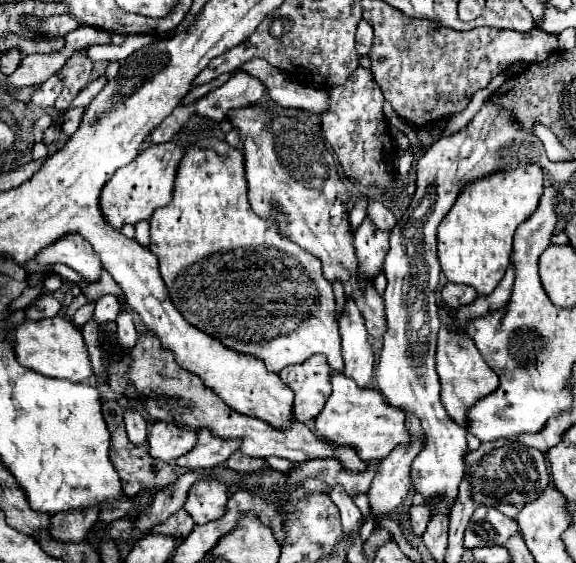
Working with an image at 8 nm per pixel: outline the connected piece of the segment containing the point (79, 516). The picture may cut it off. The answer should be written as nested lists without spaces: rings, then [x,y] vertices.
[[[84,510],[74,514],[54,514],[50,518],[48,534],[56,542],[84,542],[98,520],[98,510]]]

